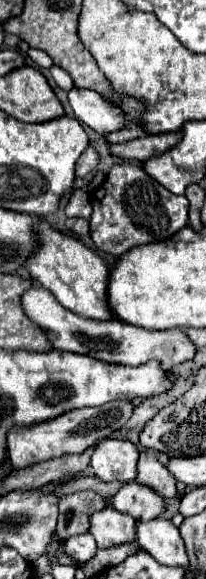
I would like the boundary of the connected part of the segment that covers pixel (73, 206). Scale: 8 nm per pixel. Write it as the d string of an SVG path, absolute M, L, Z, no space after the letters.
M76 190L66 206L66 216L70 218L84 218L88 220L92 214L92 206L90 206L90 196L86 190Z

